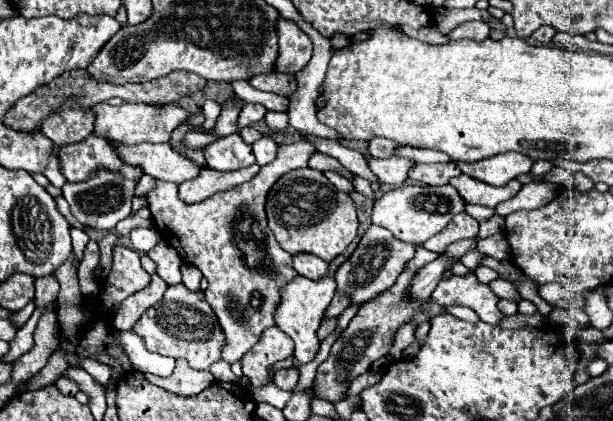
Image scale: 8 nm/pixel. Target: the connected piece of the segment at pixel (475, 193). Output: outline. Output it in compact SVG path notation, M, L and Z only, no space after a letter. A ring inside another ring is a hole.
M458 175L450 181L450 185L460 193L460 197L466 203L476 203L476 205L486 205L486 207L496 207L498 203L514 197L522 185L520 181L510 181L504 187L494 187L488 183L480 183L468 175Z

